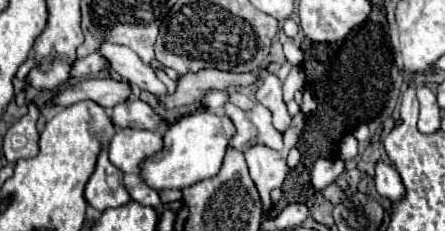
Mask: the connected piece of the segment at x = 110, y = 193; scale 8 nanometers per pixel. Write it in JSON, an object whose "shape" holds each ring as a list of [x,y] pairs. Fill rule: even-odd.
{"shape":[[[104,149],[100,153],[100,157],[98,157],[98,165],[96,165],[90,181],[86,183],[86,191],[84,191],[86,201],[94,209],[98,209],[100,213],[106,211],[106,209],[110,209],[110,207],[122,207],[122,205],[126,205],[130,201],[130,195],[128,195],[128,191],[126,191],[126,187],[124,187],[122,181],[118,183],[116,189],[108,187],[106,177],[110,177],[114,173],[118,175],[116,167],[108,159],[108,151]]]}

